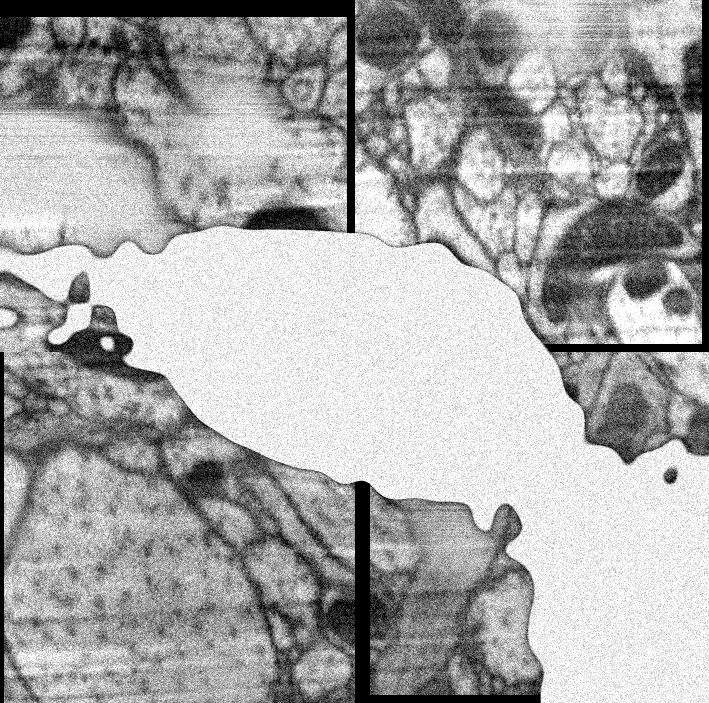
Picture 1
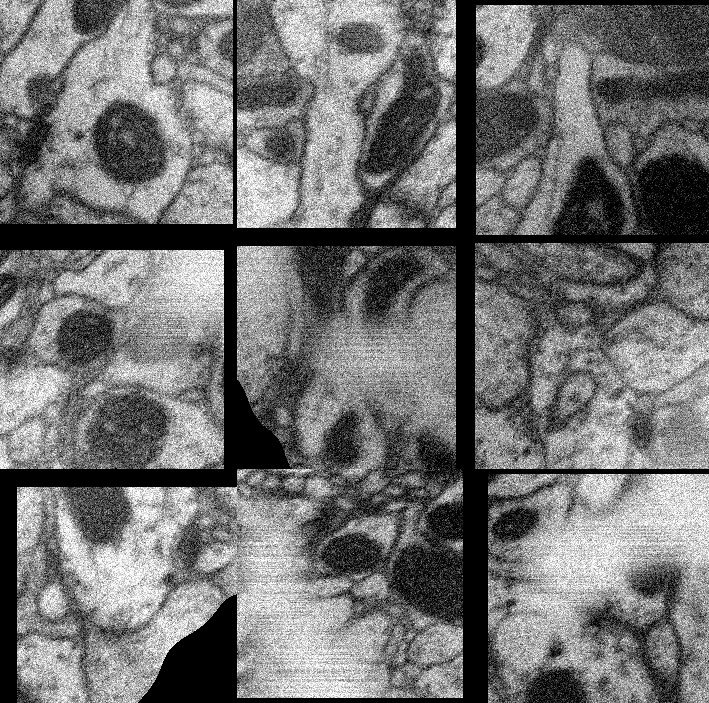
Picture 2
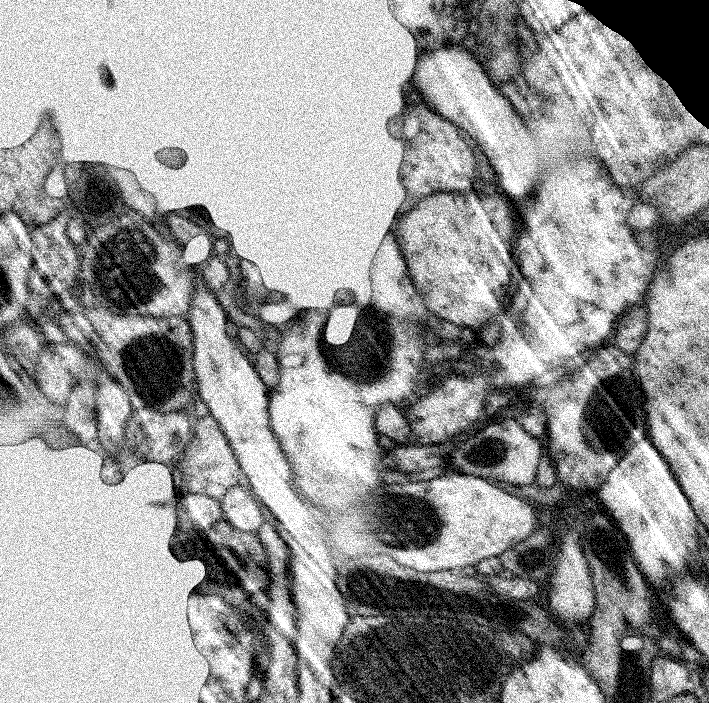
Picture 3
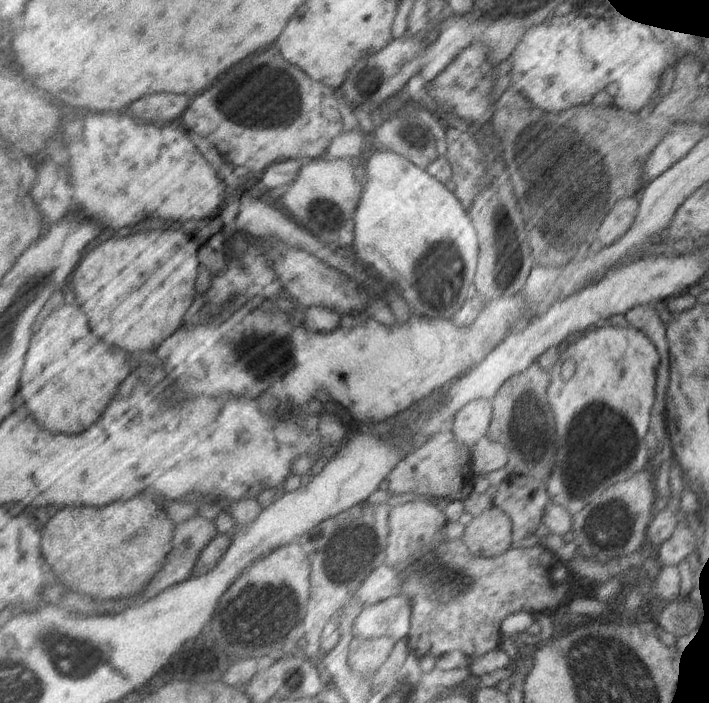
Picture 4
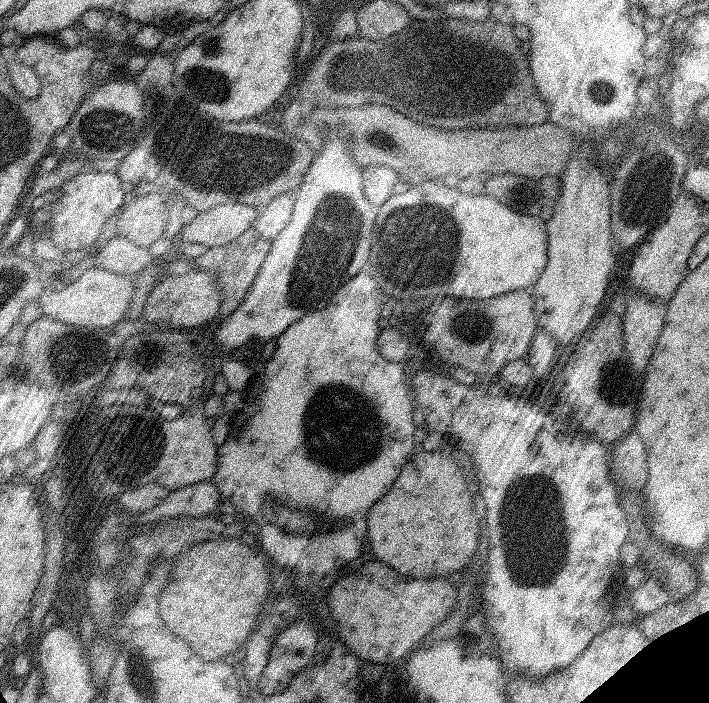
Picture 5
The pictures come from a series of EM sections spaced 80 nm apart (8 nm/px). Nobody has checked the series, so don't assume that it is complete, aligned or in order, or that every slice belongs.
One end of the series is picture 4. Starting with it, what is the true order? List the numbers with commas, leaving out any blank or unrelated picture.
4, 3, 2, 5, 1

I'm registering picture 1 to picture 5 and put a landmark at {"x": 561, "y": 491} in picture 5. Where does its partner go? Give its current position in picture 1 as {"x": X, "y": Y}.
{"x": 145, "y": 382}

